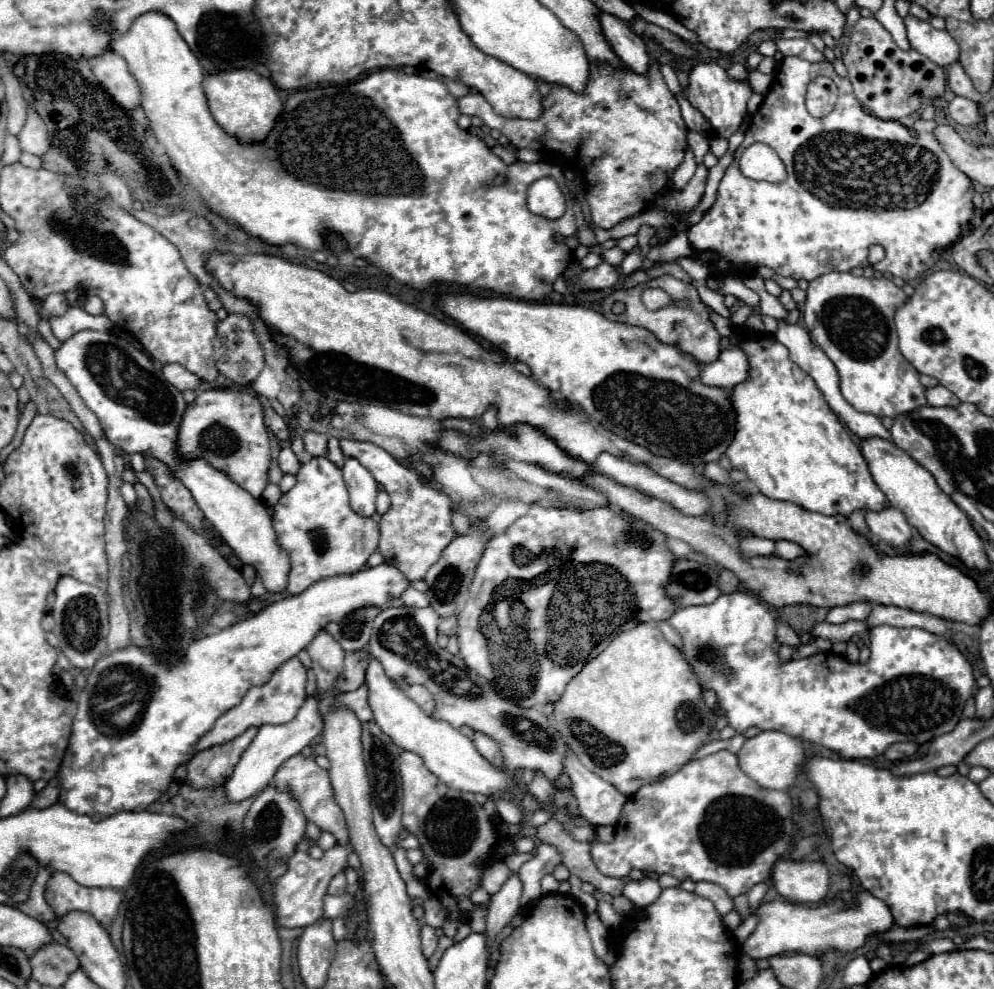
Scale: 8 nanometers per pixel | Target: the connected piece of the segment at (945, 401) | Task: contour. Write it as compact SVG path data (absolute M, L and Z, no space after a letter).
M943 385L927 387L925 397L927 397L927 403L933 407L957 407L959 405L959 399L955 399L955 395L947 391Z

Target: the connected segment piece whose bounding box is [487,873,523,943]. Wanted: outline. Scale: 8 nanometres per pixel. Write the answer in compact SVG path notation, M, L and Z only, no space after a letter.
M511 873L505 885L491 897L491 907L487 915L487 937L489 943L495 941L495 937L507 927L507 923L513 919L515 913L519 913L519 899L521 899L523 883L517 873Z

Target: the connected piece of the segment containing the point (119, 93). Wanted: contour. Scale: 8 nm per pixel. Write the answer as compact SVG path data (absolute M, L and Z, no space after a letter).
M115 51L103 53L93 63L93 75L105 87L105 91L125 109L133 111L141 107L141 91L135 77L129 73L127 63Z

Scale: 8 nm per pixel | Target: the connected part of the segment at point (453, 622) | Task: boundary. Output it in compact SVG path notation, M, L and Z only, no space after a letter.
M451 615L447 619L441 619L437 631L441 635L447 635L447 637L455 637L457 635L457 615Z

